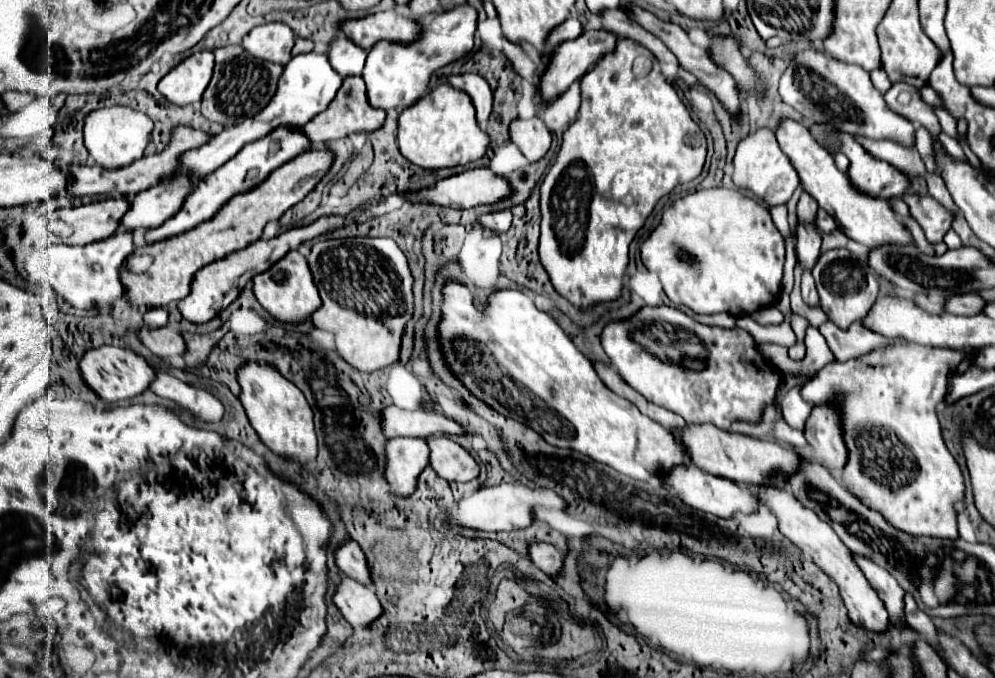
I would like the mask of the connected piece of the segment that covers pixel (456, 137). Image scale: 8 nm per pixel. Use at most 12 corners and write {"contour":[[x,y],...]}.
{"contour":[[444,83],[402,111],[400,153],[422,169],[486,155],[470,97]]}

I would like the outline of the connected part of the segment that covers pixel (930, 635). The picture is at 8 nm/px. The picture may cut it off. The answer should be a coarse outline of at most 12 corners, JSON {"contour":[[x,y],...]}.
{"contour":[[910,593],[904,595],[904,615],[910,627],[936,645],[936,627],[918,609]]}

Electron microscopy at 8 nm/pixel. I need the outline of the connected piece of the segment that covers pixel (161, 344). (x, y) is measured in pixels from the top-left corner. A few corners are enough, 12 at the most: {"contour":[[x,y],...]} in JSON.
{"contour":[[170,327],[140,329],[142,343],[158,357],[186,353],[186,343]]}

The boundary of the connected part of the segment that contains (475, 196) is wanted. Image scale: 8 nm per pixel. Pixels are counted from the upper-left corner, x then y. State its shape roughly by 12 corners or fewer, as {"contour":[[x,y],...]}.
{"contour":[[468,169],[404,195],[468,209],[512,197],[508,179]]}

